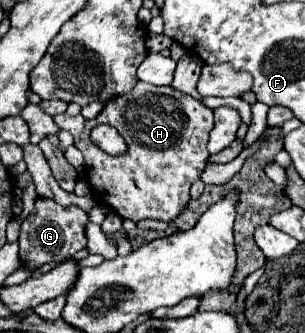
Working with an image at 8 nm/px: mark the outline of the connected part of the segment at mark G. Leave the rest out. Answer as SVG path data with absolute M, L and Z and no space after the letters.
M38 198L34 212L22 222L20 226L20 262L24 270L38 270L40 266L48 262L64 262L72 258L76 252L84 250L86 240L86 224L88 224L88 212L84 212L78 206L62 208L58 202L48 198Z

